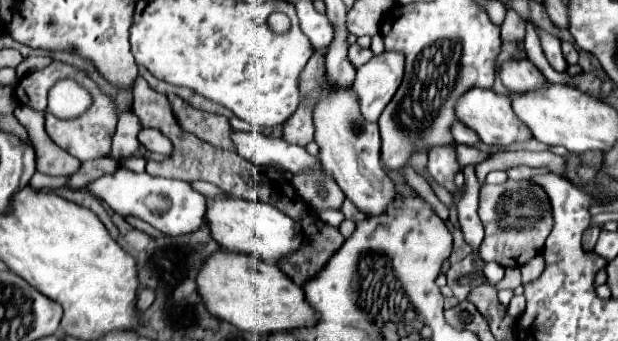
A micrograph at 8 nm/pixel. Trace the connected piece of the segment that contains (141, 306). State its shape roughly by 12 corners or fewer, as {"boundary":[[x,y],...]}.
{"boundary":[[142,290],[136,300],[138,312],[143,313],[154,302],[156,293]]}

